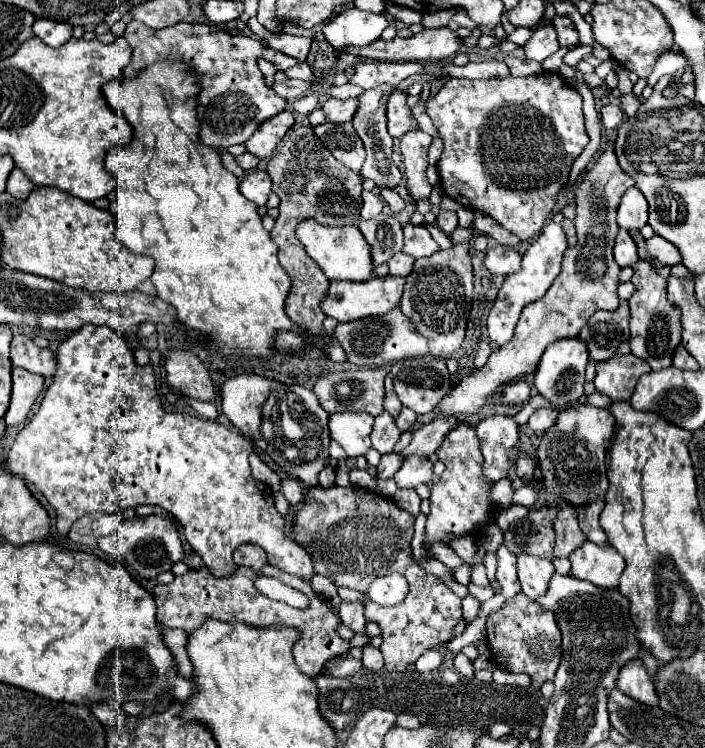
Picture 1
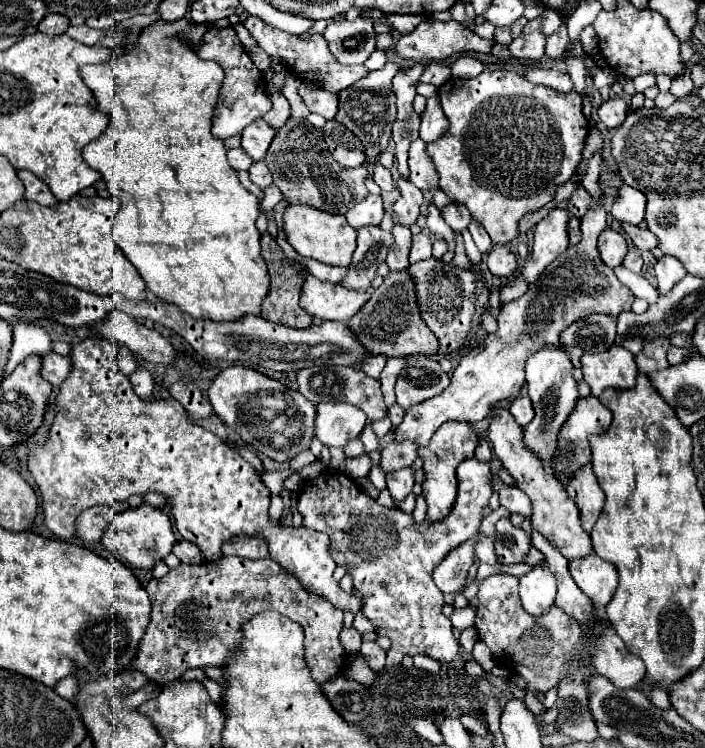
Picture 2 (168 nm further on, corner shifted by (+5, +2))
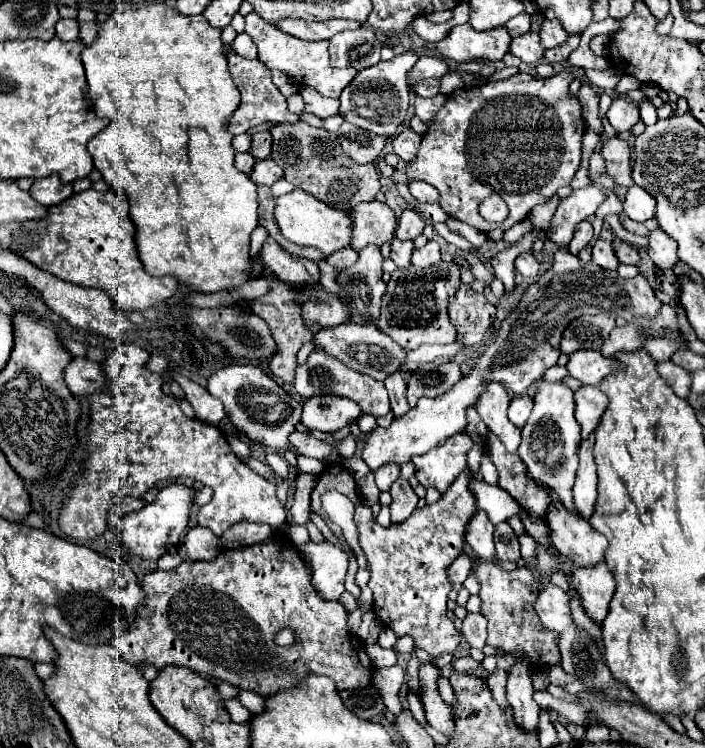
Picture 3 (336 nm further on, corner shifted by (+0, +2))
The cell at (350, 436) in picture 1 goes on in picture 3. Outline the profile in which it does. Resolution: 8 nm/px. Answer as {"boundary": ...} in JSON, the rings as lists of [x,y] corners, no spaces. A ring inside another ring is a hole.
{"boundary":[[[337,395],[309,397],[301,407],[301,423],[309,429],[325,433],[349,427],[361,415],[361,409],[355,405],[355,401]]]}

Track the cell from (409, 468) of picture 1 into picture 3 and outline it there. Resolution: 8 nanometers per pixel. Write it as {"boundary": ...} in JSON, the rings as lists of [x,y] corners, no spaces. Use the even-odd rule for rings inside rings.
{"boundary":[[[397,479],[389,493],[393,497],[393,501],[389,505],[389,509],[391,509],[391,523],[401,523],[415,511],[419,497],[413,493],[411,485],[405,479]]]}

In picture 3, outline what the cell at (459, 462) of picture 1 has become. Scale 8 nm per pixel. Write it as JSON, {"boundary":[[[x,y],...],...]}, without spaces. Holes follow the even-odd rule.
{"boundary":[[[467,433],[449,437],[449,441],[413,457],[413,465],[417,467],[415,477],[423,487],[437,487],[445,493],[457,475],[467,467],[467,451],[471,447],[473,441]]]}

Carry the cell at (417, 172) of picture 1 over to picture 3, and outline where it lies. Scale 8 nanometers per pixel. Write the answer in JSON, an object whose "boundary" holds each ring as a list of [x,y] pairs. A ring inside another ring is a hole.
{"boundary":[[[405,209],[403,215],[399,217],[399,225],[397,225],[397,231],[395,231],[395,237],[405,241],[405,239],[411,239],[415,241],[425,229],[425,221],[419,217],[417,211],[413,209]]]}

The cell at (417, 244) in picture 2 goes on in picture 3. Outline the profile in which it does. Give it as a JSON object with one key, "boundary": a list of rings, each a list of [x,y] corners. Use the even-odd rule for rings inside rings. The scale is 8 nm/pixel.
{"boundary":[[[429,241],[425,247],[415,249],[413,259],[411,259],[411,263],[417,267],[433,267],[439,261],[441,261],[441,253],[439,253],[439,245],[435,241]]]}

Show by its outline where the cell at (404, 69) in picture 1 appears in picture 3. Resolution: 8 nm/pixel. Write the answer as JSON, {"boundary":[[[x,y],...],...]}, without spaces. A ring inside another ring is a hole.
{"boundary":[[[249,13],[245,17],[247,27],[245,33],[255,41],[259,49],[259,59],[269,67],[285,73],[287,77],[295,79],[299,85],[307,85],[317,89],[325,97],[339,99],[341,91],[351,83],[351,79],[357,75],[355,69],[333,69],[329,63],[329,43],[327,41],[303,41],[297,39],[285,31],[281,31],[277,25],[263,21],[257,13]]]}

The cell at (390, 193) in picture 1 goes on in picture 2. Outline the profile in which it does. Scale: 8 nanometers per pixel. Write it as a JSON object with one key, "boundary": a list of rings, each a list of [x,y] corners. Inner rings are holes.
{"boundary":[[[380,163],[374,165],[372,179],[376,181],[376,185],[378,185],[382,191],[394,191],[394,179],[392,179],[392,173],[390,173],[386,167],[382,167]]]}

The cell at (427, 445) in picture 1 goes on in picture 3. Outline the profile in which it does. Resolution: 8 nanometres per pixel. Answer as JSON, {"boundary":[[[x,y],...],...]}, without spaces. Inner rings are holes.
{"boundary":[[[383,465],[381,469],[377,469],[377,473],[375,473],[375,483],[377,483],[377,487],[379,487],[379,491],[389,491],[391,489],[391,485],[393,485],[393,481],[399,477],[399,467],[397,465]]]}

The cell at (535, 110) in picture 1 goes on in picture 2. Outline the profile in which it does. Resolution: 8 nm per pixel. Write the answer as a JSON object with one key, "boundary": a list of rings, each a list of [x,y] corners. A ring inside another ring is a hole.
{"boundary":[[[484,69],[478,77],[472,77],[472,79],[448,79],[440,89],[438,89],[438,99],[442,103],[442,109],[444,109],[444,115],[450,123],[448,131],[434,143],[428,143],[428,155],[432,157],[434,165],[436,165],[436,171],[440,175],[440,189],[454,201],[454,203],[462,203],[470,209],[470,215],[488,231],[492,243],[508,243],[512,239],[518,237],[518,223],[522,221],[522,217],[526,215],[532,215],[536,213],[538,209],[542,209],[546,203],[550,203],[556,195],[556,187],[562,185],[564,181],[568,181],[578,163],[580,163],[580,157],[582,157],[582,149],[584,149],[584,141],[588,137],[588,121],[586,117],[582,115],[582,99],[576,91],[570,91],[570,93],[558,93],[550,87],[542,87],[542,85],[532,85],[528,83],[522,75],[518,75],[516,71],[506,71],[506,69]]]}

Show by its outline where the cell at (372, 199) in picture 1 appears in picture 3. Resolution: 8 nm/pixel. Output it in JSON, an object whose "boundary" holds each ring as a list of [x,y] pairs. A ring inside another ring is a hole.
{"boundary":[[[379,201],[359,203],[355,207],[355,227],[351,237],[351,247],[361,251],[365,245],[385,245],[391,243],[397,227],[397,217],[393,209]]]}

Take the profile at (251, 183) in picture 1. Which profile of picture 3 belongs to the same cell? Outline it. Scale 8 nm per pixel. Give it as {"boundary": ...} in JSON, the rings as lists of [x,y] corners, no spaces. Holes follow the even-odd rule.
{"boundary":[[[263,159],[263,161],[255,163],[255,169],[253,169],[253,173],[249,177],[251,177],[251,181],[255,185],[267,185],[267,187],[271,187],[277,179],[283,177],[283,169],[277,167],[273,159]]]}

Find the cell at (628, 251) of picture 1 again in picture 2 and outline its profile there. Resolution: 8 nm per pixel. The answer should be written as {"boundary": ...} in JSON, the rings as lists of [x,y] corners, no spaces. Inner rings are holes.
{"boundary":[[[604,229],[600,233],[600,239],[598,239],[598,251],[600,251],[600,257],[602,261],[608,265],[608,267],[618,267],[622,263],[622,259],[626,257],[628,253],[628,245],[626,245],[626,239],[622,233],[614,231],[614,229]]]}

